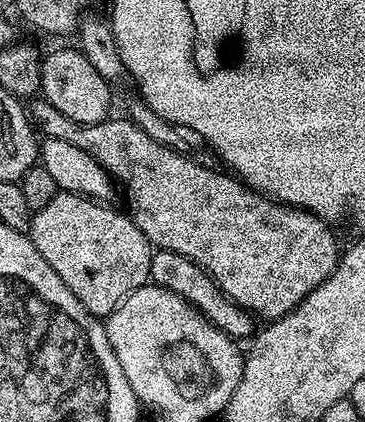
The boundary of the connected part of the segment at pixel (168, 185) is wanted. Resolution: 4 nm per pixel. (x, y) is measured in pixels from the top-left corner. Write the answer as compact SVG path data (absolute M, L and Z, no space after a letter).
M44 98L35 99L33 104L32 120L43 137L60 138L72 142L72 146L80 146L80 150L92 154L92 158L104 166L104 170L120 185L121 191L122 188L126 191L128 215L155 249L172 250L196 262L196 266L203 268L218 283L226 297L259 321L279 320L291 312L308 298L308 294L312 294L312 290L316 290L316 286L320 286L320 282L328 279L338 265L340 247L330 229L333 227L319 216L313 216L302 208L280 204L269 196L260 195L225 171L213 172L213 167L197 164L184 154L176 154L176 150L168 150L168 146L160 146L160 142L148 138L148 134L144 134L144 130L129 118L107 118L95 124L81 124L72 122L72 118L64 118L64 114Z

